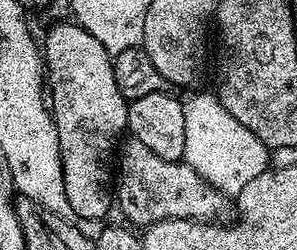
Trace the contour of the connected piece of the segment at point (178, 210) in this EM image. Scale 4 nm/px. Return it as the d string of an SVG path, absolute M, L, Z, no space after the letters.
M133 138L122 141L117 152L117 208L123 211L128 225L146 226L157 220L201 220L204 222L219 222L227 212L228 197L217 191L211 184L206 184L186 162L157 158L149 146L144 146Z

